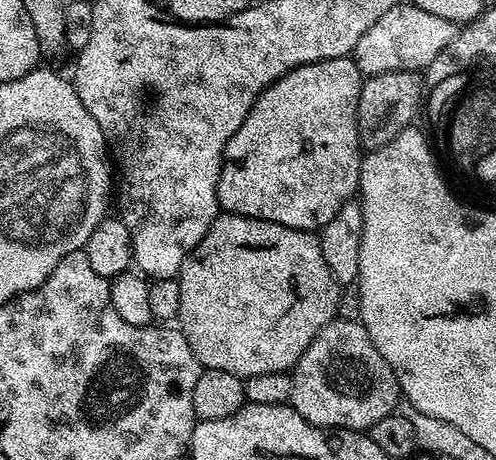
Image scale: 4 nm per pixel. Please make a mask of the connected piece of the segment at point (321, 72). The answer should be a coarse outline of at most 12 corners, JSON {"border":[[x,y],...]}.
{"border":[[349,56],[292,68],[225,143],[226,213],[321,230],[358,191]]}

